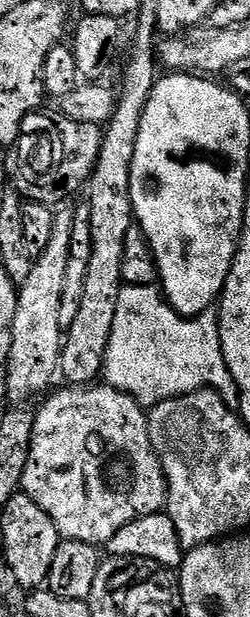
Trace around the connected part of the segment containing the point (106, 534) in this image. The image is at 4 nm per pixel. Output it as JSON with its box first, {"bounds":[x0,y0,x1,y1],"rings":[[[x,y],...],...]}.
{"bounds":[20,385,167,545],"rings":[[[65,385],[62,388],[62,391],[54,390],[44,400],[46,403],[41,411],[36,412],[30,456],[27,457],[20,490],[31,497],[51,521],[55,521],[55,529],[62,540],[108,545],[123,525],[144,515],[158,514],[167,503],[165,474],[151,445],[149,417],[146,408],[114,387]]]}

